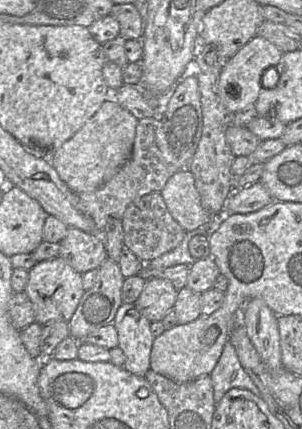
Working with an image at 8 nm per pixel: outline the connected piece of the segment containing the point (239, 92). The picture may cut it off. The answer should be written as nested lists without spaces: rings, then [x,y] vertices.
[[[255,35],[243,47],[241,47],[234,56],[225,62],[219,75],[217,90],[222,103],[230,114],[242,111],[248,106],[255,104],[261,89],[263,87],[268,87],[268,83],[266,83],[266,81],[267,79],[270,80],[271,76],[267,76],[272,73],[272,70],[274,70],[279,64],[282,55],[283,52],[274,44],[264,37]]]

